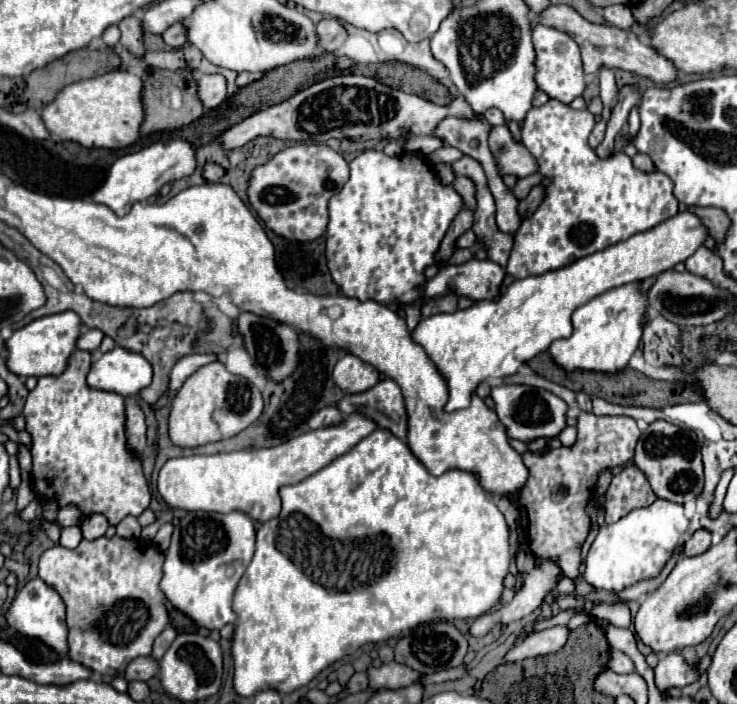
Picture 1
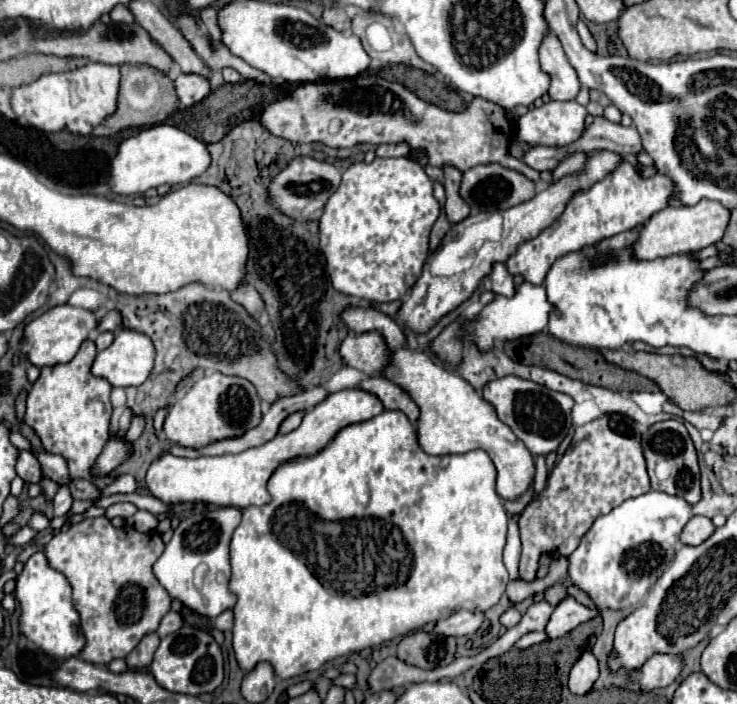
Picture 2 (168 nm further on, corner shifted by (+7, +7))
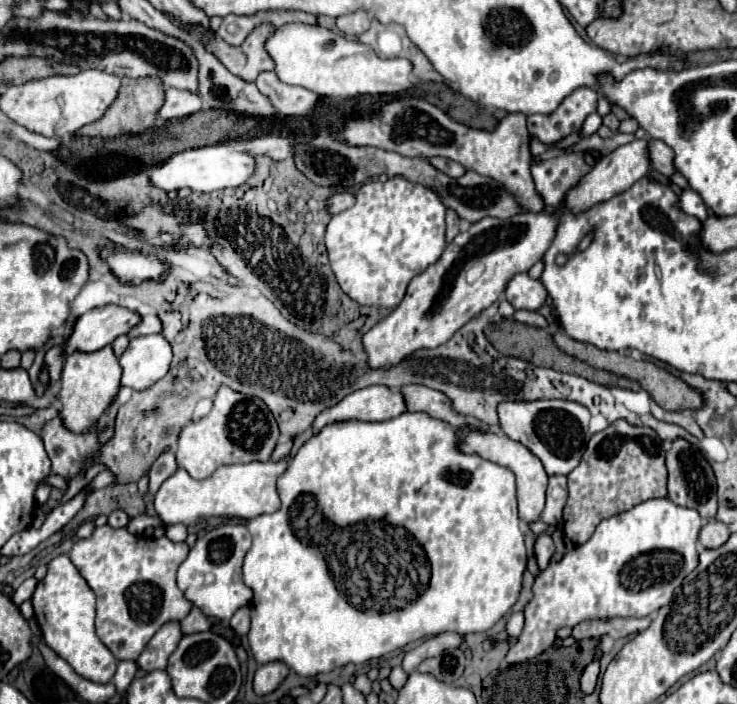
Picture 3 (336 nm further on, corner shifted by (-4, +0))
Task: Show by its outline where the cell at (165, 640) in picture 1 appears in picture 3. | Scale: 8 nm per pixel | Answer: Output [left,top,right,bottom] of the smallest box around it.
[181,607,211,635]

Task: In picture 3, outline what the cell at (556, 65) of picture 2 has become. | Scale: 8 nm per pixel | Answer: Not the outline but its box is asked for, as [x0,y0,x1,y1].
[527,87,597,143]

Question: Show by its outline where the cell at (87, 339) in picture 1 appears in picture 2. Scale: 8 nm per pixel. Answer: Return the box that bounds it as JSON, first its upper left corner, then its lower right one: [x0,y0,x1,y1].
[96,312,120,332]

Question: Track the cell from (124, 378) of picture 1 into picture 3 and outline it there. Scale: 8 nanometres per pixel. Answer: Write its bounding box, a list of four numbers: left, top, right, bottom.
[121,333,171,391]

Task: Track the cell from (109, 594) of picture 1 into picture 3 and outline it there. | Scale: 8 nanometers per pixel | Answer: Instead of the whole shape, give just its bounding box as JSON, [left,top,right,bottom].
[69,525,193,661]

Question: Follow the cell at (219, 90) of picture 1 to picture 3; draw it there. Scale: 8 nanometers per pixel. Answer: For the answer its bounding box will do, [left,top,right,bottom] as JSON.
[157,89,201,121]

